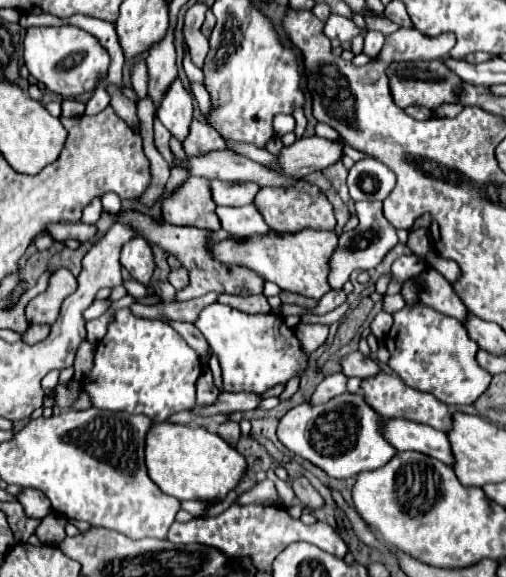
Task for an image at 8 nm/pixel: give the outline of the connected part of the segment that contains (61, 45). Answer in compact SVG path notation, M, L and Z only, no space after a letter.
M29 27L25 35L25 65L29 73L45 83L47 89L63 97L77 97L81 93L93 93L99 79L107 75L111 57L109 51L91 33L75 27Z

